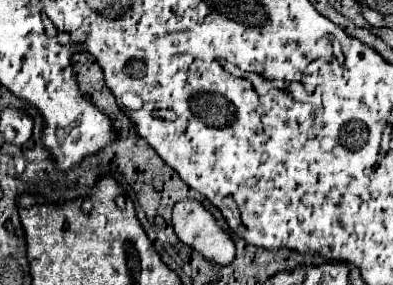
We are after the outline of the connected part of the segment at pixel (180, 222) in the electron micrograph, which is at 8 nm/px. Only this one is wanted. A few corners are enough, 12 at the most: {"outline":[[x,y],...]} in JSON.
{"outline":[[180,199],[172,225],[212,265],[230,265],[234,239],[200,201]]}

